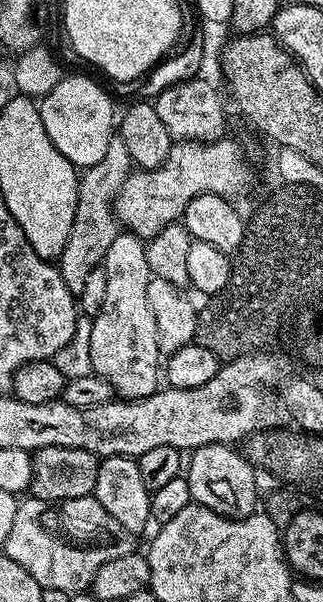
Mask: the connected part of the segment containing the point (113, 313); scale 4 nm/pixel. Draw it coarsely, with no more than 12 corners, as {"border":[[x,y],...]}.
{"border":[[119,231],[89,322],[94,373],[119,398],[160,388],[143,238]]}

